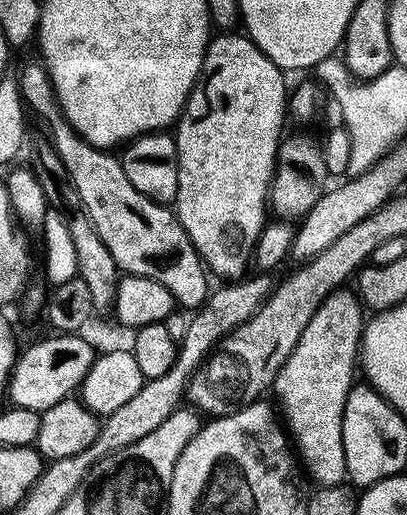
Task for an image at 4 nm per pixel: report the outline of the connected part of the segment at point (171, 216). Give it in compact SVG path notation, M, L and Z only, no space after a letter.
M46 66L25 67L18 81L24 103L51 125L49 142L64 162L74 193L77 196L79 193L82 213L95 226L97 236L112 253L118 269L133 278L148 278L164 284L182 309L195 312L203 308L211 295L209 271L179 223L178 213L171 206L162 206L149 200L149 196L141 196L141 192L129 184L123 163L114 153L99 150L79 137L59 108Z

